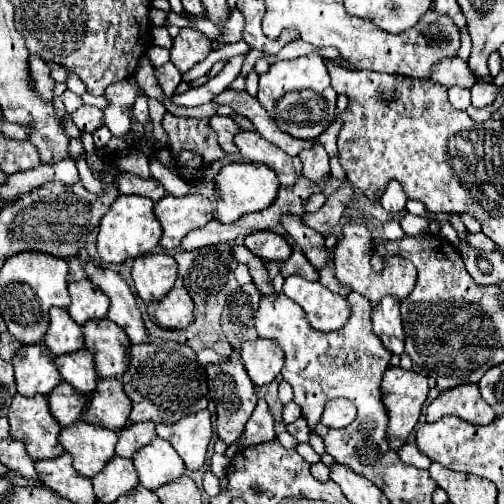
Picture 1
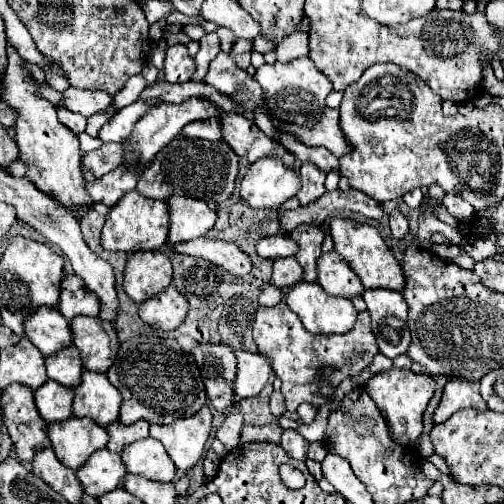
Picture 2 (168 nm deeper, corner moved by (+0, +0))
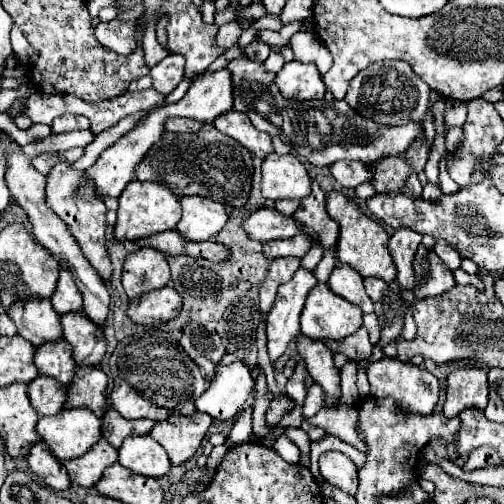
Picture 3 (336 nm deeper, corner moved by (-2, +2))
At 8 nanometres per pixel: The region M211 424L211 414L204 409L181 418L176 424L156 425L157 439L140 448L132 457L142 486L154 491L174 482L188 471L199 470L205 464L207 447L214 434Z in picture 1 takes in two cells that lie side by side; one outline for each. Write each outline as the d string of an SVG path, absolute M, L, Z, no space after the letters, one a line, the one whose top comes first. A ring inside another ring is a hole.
M200 410L178 420L176 424L156 425L157 437L167 440L188 471L199 470L205 464L207 447L212 435L209 410Z
M158 438L133 454L139 482L151 491L170 484L188 473L185 462L167 440Z

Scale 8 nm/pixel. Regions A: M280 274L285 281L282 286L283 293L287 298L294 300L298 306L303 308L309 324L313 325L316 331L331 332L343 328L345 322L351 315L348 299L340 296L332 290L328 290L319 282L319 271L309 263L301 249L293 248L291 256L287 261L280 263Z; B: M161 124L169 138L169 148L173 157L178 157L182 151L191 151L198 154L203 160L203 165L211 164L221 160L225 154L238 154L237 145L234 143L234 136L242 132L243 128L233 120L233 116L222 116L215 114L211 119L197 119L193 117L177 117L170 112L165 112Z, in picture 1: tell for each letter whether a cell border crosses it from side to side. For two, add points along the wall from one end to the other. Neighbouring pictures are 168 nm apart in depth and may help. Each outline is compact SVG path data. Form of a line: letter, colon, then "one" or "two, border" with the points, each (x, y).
A: two, border (285, 278), (291, 274), (300, 274), (306, 279), (317, 281)
B: two, border (209, 119), (209, 125), (217, 134), (217, 143), (226, 153)

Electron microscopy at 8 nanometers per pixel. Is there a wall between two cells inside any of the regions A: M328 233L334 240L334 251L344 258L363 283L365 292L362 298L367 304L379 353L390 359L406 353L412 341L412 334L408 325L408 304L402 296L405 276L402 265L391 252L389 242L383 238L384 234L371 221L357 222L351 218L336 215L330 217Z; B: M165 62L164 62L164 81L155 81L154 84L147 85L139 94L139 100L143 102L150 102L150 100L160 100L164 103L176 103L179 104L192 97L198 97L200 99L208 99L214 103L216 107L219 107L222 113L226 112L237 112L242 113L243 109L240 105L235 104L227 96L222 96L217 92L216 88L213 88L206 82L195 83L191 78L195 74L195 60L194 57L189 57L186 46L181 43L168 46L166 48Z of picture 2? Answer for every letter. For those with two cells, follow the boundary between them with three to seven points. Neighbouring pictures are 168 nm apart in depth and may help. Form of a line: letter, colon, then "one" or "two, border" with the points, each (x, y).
A: two, border (365, 289), (388, 288), (401, 291)
B: two, border (191, 80), (177, 83), (163, 81)

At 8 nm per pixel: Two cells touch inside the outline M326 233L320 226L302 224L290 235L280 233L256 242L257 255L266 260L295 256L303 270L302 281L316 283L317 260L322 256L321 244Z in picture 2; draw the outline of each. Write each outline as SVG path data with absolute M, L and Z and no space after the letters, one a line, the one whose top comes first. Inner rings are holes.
M302 224L290 233L291 238L298 244L298 251L295 258L298 260L303 270L302 281L306 283L316 283L317 260L322 256L321 244L326 236L320 226Z
M277 233L256 242L257 255L266 260L295 256L297 251L298 244L291 235Z

